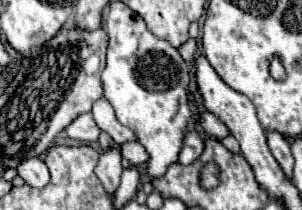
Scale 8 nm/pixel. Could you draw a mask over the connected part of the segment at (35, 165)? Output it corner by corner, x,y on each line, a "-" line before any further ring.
32,157
32,159
24,159
18,165
18,175
30,185
30,187
44,187
50,181
50,173
46,163
40,157

